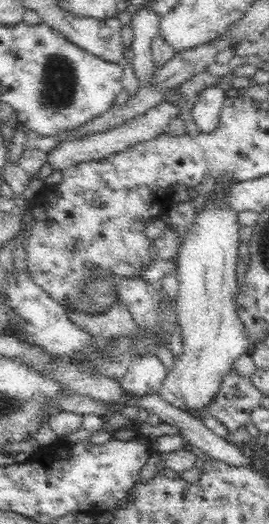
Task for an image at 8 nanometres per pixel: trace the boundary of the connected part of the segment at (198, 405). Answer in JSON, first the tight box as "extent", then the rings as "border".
{"extent":[157,174,249,418],"border":[[[220,174],[216,180],[216,195],[210,194],[203,210],[196,214],[194,223],[189,227],[188,233],[183,235],[183,242],[179,245],[176,254],[176,270],[179,282],[178,294],[175,298],[175,311],[178,315],[178,323],[181,325],[183,347],[182,354],[175,357],[172,369],[167,370],[166,378],[162,386],[157,390],[168,404],[182,410],[192,409],[196,411],[196,417],[201,418],[206,406],[213,401],[219,391],[222,379],[233,369],[233,362],[240,356],[249,353],[249,337],[244,329],[242,319],[236,311],[234,294],[237,288],[236,265],[239,246],[238,213],[226,209],[220,205],[220,196],[226,196],[228,188],[237,180],[229,174]]]}

